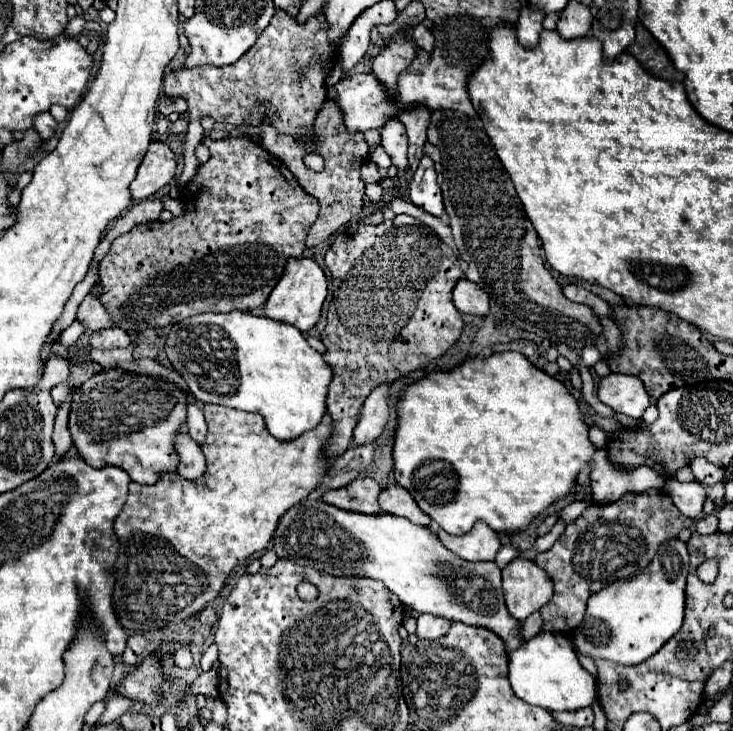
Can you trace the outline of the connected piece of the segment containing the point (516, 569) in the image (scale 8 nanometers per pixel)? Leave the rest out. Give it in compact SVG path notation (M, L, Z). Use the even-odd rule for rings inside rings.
M514 558L512 562L506 564L506 568L502 568L502 590L504 590L504 600L508 606L508 612L516 618L516 620L526 620L532 612L538 612L552 596L552 580L548 578L548 574L532 560L526 558Z

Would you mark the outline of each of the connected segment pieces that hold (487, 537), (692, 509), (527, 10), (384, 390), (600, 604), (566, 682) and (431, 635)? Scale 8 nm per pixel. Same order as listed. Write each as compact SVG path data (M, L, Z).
M476 522L470 532L462 536L450 536L442 528L436 530L436 536L440 538L442 544L462 560L470 562L480 562L480 560L494 560L496 552L500 550L502 542L500 536L488 528L486 522Z
M668 480L664 486L664 492L672 498L674 506L688 518L696 520L702 516L702 506L706 500L706 490L700 482L678 482L678 480Z
M528 4L520 10L516 32L518 32L518 42L522 46L538 44L538 36L542 32L542 20L544 20L544 12L532 4Z
M388 384L377 386L366 398L354 428L354 446L374 442L388 420Z
M674 538L666 540L664 544L658 546L658 552L662 556L654 556L648 570L642 572L640 576L628 578L628 580L618 580L610 584L608 588L602 588L600 592L592 594L588 600L588 608L584 614L584 620L580 624L580 630L574 630L574 646L588 658L598 660L612 660L618 664L640 664L648 660L652 654L656 654L682 626L684 620L684 588L686 588L686 576L689 573L688 550L686 542Z
M540 632L526 640L518 650L510 652L510 684L518 698L528 704L540 706L548 712L554 710L580 710L594 702L596 680L578 662L576 650L564 634Z
M420 614L416 634L418 634L418 638L424 638L424 640L436 640L436 638L444 636L448 632L448 628L450 628L450 620L442 618L442 616Z

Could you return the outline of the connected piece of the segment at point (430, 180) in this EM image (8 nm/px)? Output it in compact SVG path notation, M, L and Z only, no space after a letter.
M424 156L420 160L420 166L410 180L410 198L408 200L412 204L416 204L418 208L430 212L432 216L438 216L438 218L444 216L442 192L440 192L440 186L436 184L434 162L428 156Z

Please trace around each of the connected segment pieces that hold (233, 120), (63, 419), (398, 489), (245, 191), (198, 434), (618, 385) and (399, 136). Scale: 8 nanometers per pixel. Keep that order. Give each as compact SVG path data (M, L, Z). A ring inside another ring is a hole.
M276 12L262 38L236 64L226 68L194 66L170 72L164 80L164 90L168 96L186 98L190 120L210 116L218 124L230 126L262 126L268 122L282 136L314 140L314 118L328 98L322 60L336 52L326 40L326 30L322 12L306 24L296 24L286 12ZM298 68L306 68L300 78L296 76Z
M70 400L62 408L58 408L54 436L52 436L52 442L54 442L54 448L56 448L54 460L62 460L72 446L72 438L70 438L70 432L68 432L68 410L70 410Z
M390 486L380 494L380 508L386 514L394 514L394 516L404 516L414 524L426 526L430 528L432 520L430 516L426 516L418 504L412 500L412 496L402 488L402 486Z
M206 138L206 142L212 156L198 168L198 174L186 186L186 194L180 198L186 208L184 216L170 222L134 226L114 240L100 264L100 284L104 286L100 302L114 324L130 334L170 326L202 312L222 314L262 308L278 284L288 258L300 258L306 248L304 240L318 216L320 204L300 188L292 172L248 138Z
M188 404L186 426L188 426L188 434L190 434L198 444L202 444L202 440L206 438L206 420L204 420L204 412L202 412L200 406Z
M608 374L602 378L598 384L598 398L614 412L622 412L636 420L640 420L650 406L650 396L646 394L642 380L628 374Z
M396 118L388 120L380 128L380 134L382 134L382 146L392 160L392 166L396 166L400 178L406 178L410 164L408 164L408 138L402 122Z

